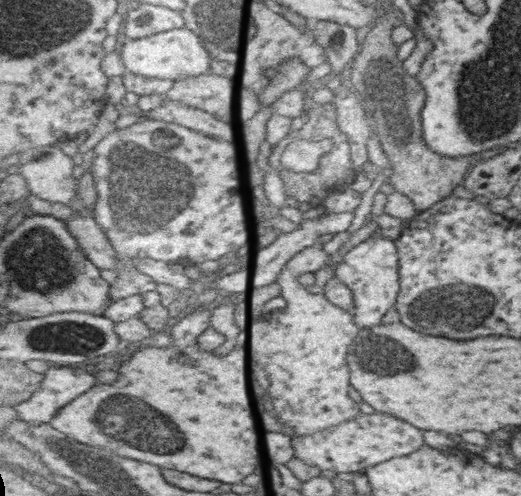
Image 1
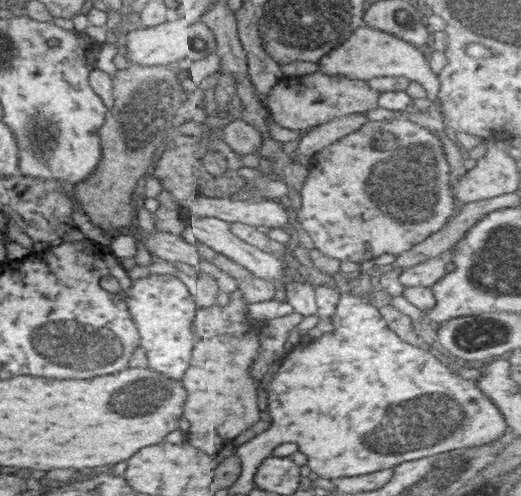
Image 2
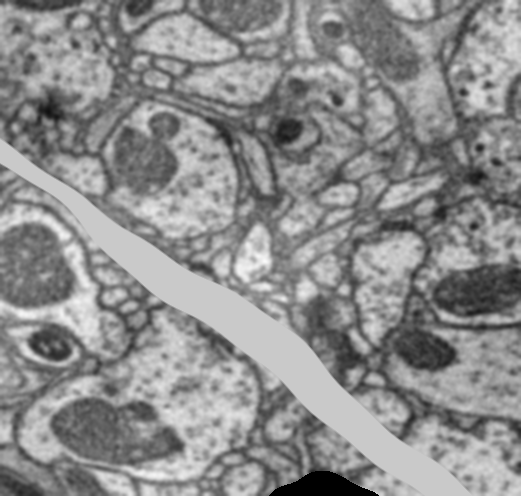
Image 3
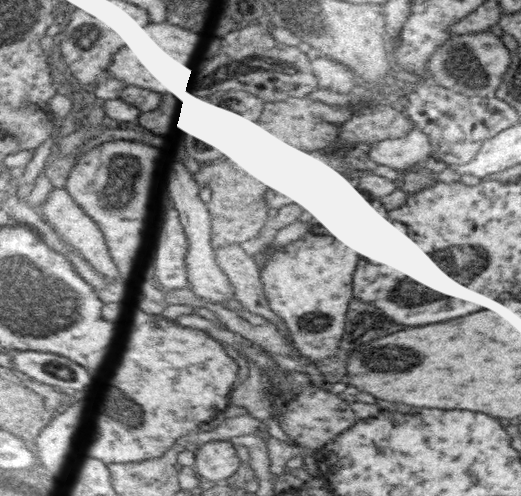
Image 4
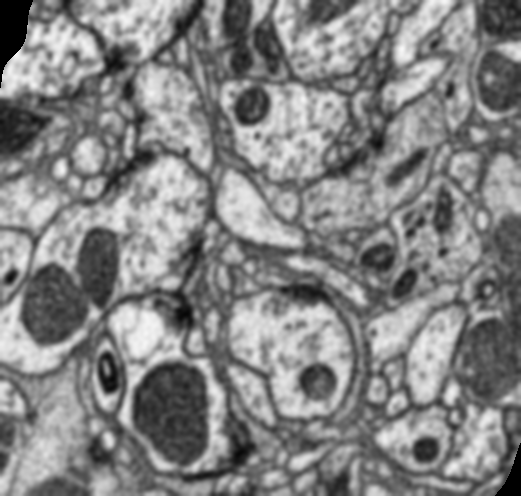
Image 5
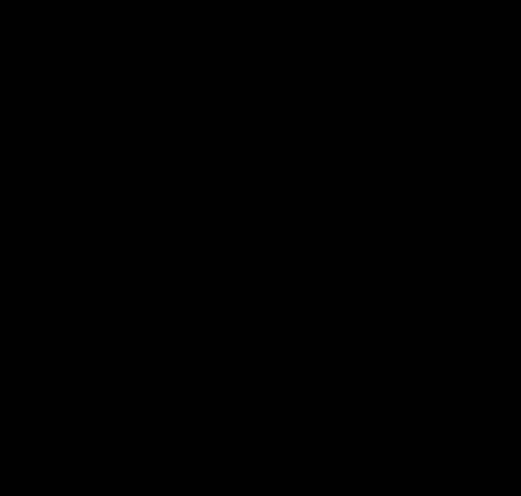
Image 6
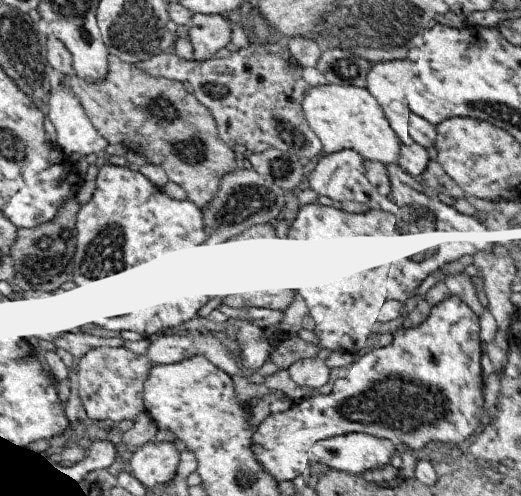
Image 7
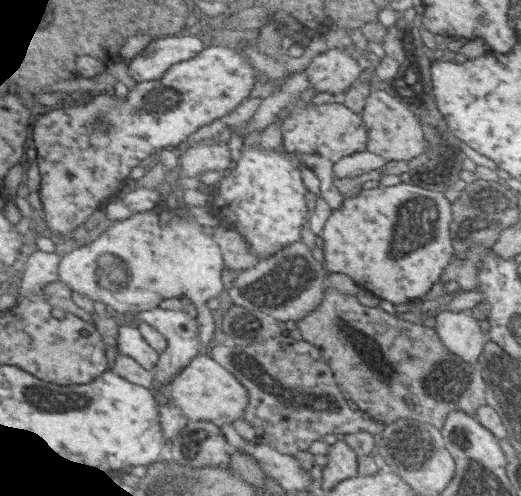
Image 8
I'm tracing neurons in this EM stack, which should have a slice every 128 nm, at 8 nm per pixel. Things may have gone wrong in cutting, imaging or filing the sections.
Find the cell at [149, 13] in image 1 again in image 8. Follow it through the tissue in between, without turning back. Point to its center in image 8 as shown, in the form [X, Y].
[70, 349]

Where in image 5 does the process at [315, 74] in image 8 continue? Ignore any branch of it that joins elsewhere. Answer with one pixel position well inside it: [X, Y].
[87, 157]

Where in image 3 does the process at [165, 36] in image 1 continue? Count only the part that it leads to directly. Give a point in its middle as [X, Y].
[185, 38]

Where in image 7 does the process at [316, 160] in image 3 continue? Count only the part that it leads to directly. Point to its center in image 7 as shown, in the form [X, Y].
[154, 117]

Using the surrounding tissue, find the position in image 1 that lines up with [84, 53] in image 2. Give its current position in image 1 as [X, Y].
[443, 15]

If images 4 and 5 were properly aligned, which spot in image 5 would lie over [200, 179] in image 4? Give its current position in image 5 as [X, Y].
[342, 251]

